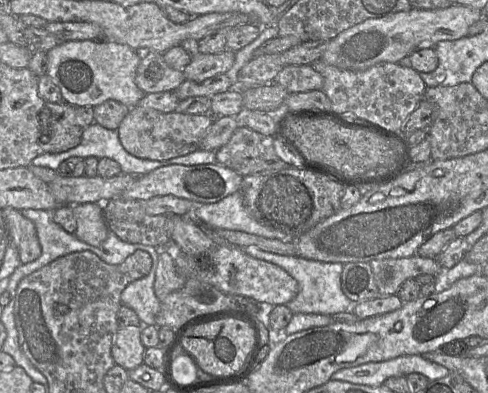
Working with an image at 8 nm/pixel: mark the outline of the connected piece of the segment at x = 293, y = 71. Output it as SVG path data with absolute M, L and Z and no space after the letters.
M286 65L272 83L277 83L293 94L322 89L324 78L312 65Z

